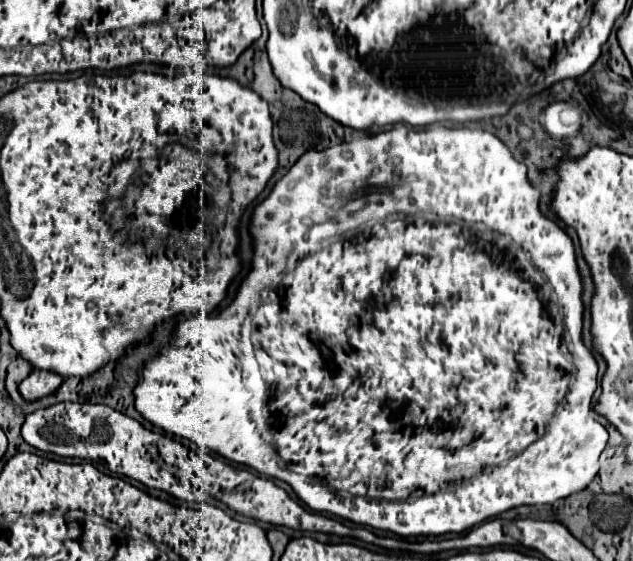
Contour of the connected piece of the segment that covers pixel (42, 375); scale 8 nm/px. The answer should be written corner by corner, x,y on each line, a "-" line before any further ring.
31,371
31,375
21,383
19,391
25,401
37,401
55,393
61,387
61,383
63,379
59,375
53,375
49,371

